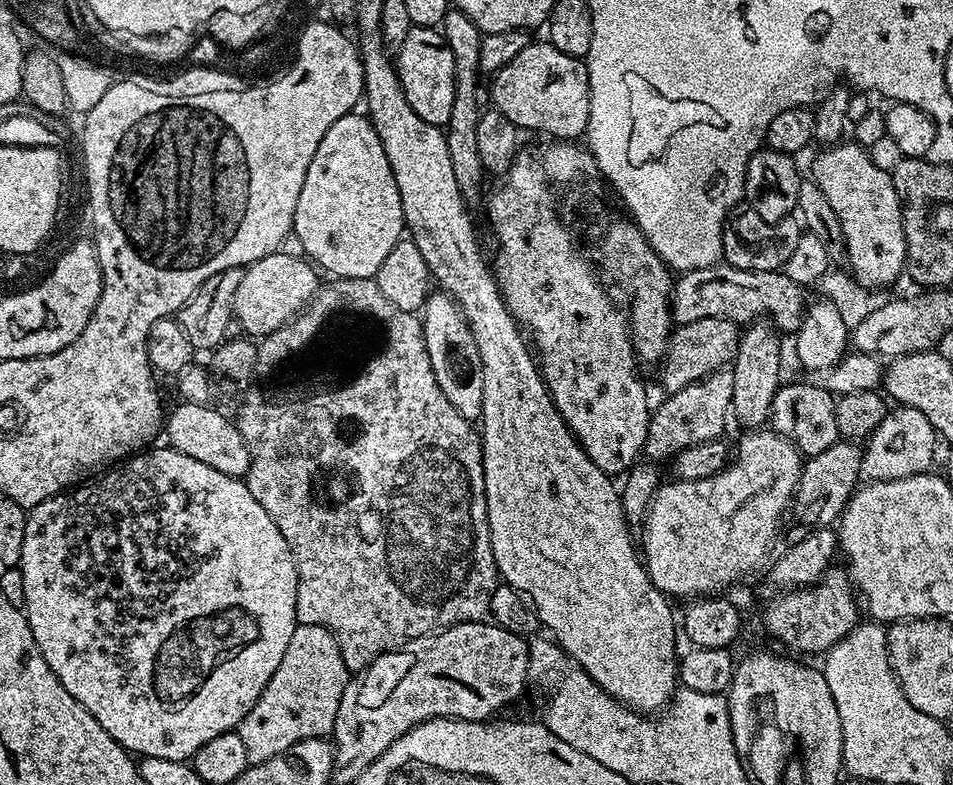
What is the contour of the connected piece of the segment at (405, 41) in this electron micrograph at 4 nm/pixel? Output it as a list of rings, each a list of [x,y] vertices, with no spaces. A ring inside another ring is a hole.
[[[411,27],[399,41],[400,53],[394,56],[396,77],[406,94],[406,102],[427,124],[447,125],[458,91],[456,59],[443,35],[436,28]]]

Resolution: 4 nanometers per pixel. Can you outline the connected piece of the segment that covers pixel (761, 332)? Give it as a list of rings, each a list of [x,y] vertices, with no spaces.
[[[756,322],[743,329],[736,359],[730,365],[732,372],[732,412],[744,430],[760,430],[769,423],[772,403],[780,380],[781,337],[767,323]]]

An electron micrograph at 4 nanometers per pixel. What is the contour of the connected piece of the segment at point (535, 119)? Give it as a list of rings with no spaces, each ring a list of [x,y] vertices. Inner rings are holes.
[[[529,42],[508,64],[498,68],[492,80],[494,108],[517,129],[549,132],[549,137],[575,141],[588,131],[590,86],[588,65],[583,59],[562,54],[549,42]]]

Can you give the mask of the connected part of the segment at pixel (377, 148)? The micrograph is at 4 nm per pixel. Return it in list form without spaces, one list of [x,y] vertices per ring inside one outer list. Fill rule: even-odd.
[[[356,115],[338,118],[318,142],[292,226],[304,247],[303,255],[313,265],[324,267],[333,277],[373,279],[386,254],[405,235],[406,225],[386,150],[367,115]]]

